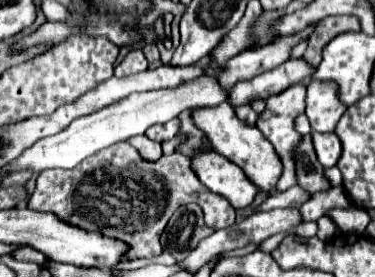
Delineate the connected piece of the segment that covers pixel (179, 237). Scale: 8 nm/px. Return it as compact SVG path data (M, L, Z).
M188 203L178 207L178 211L168 221L162 233L162 247L176 261L184 261L190 251L194 251L196 245L212 233L214 229L206 227L204 223L202 209L196 203Z

